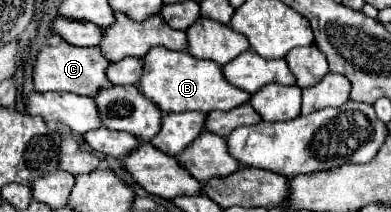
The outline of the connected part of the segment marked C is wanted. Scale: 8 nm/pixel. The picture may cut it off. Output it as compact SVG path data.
M59 43L55 47L43 47L37 55L33 83L41 93L47 91L71 91L77 95L95 97L101 89L111 89L113 83L107 79L109 59L101 53L99 47L73 47L69 43Z

